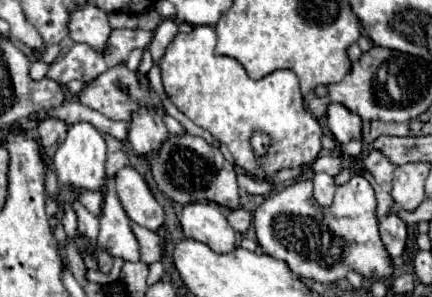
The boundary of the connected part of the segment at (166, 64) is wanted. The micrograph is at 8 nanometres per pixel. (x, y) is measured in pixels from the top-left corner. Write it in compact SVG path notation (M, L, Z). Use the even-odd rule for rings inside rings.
M195 26L193 32L189 32L189 34L179 32L173 38L173 42L167 46L167 50L159 62L159 68L163 68L163 72L161 72L163 88L169 96L169 100L189 120L193 120L197 126L201 126L201 128L209 130L213 136L217 136L217 140L229 148L235 162L257 176L265 176L265 172L273 174L279 168L297 168L303 164L309 166L321 152L323 130L321 130L319 122L305 112L297 76L291 70L275 70L261 80L253 80L247 76L245 68L235 58L217 56L215 42L217 42L217 34L215 34L213 26ZM253 130L263 130L273 140L269 152L267 152L267 158L263 158L263 160L253 158L253 154L249 152L249 134Z

